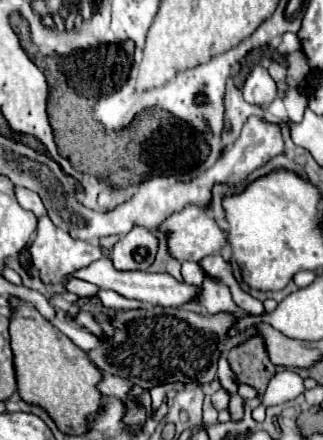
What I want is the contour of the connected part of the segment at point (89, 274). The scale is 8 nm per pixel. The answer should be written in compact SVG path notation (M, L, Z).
M102 257L100 261L94 261L90 267L80 269L76 273L72 273L70 277L94 283L100 289L110 289L116 291L118 295L126 297L126 299L136 299L140 303L148 303L148 305L162 305L162 307L182 307L184 303L190 303L198 297L198 293L202 291L202 287L196 285L188 285L188 283L180 283L176 281L172 275L168 273L148 273L148 271L118 271L114 267L114 263L110 261L110 257Z

